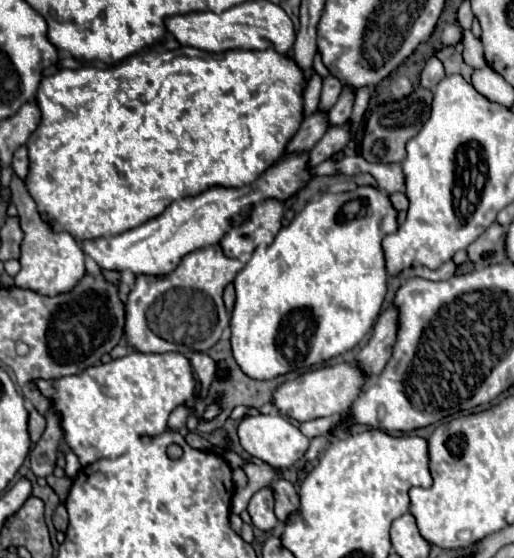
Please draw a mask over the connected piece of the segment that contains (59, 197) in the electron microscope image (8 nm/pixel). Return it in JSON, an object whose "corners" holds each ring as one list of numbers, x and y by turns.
{"corners":[[181,46,179,50,169,52,145,52,135,54,113,68,77,68,77,70,59,70,51,76,45,76,39,82,35,102,41,112,41,122,37,130,31,134,29,148,29,174,27,174,27,192,37,202,37,210,41,218,55,232,69,232,77,240,89,238,109,238,147,222,161,214,171,202,185,196,197,196,209,188,225,186,225,188,241,188,251,184,257,176,261,176,273,162,283,156,285,144,293,138,299,124,303,122,303,72,295,66,293,58,281,58,275,50,251,52,251,50,227,50,221,54,203,52,191,46]]}

